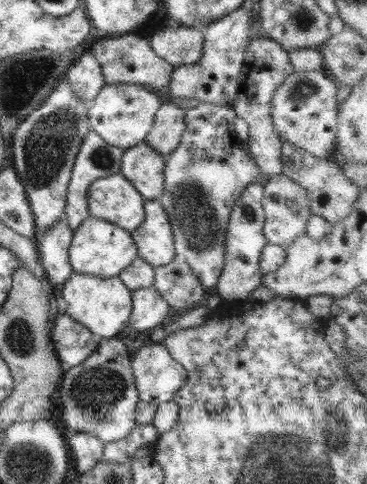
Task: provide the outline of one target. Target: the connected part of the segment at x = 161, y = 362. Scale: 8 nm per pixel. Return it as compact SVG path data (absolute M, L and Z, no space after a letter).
M164 344L143 345L131 358L131 365L141 401L155 405L169 401L185 383L185 367L172 358Z

